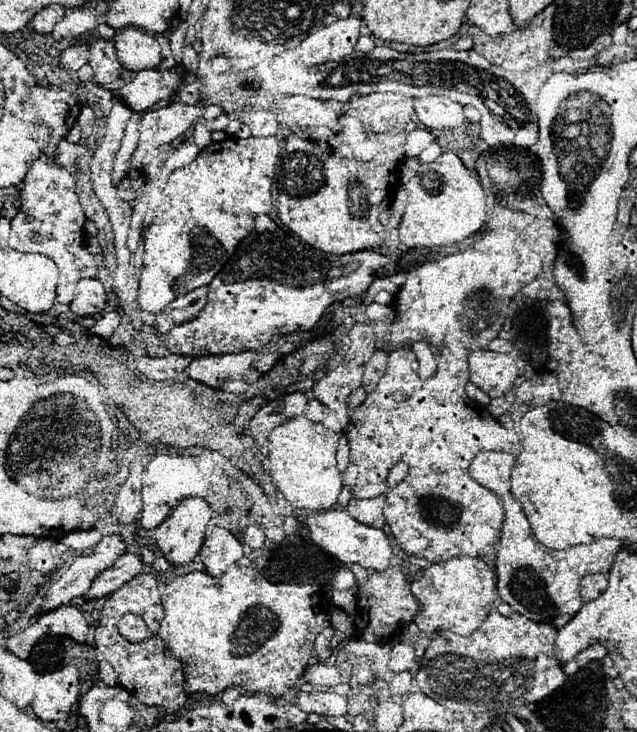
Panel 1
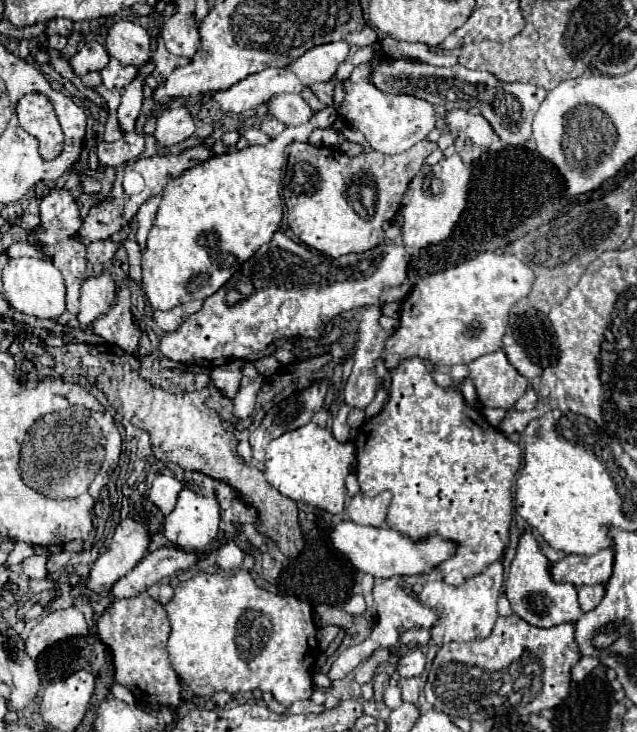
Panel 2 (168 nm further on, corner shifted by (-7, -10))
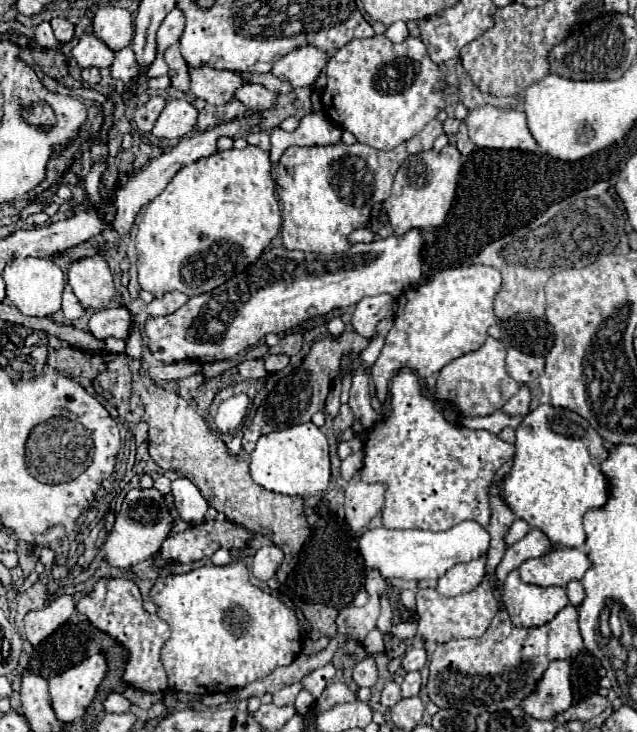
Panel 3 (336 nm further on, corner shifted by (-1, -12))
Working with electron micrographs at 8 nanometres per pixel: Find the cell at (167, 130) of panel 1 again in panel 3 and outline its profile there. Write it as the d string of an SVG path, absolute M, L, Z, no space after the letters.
M171 100L159 114L155 128L151 130L157 138L183 138L197 124L197 110L187 100Z

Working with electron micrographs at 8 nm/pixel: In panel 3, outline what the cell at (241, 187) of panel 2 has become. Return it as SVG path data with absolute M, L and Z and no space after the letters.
M247 146L245 150L223 150L223 152L217 152L213 156L207 156L207 158L201 158L185 168L181 168L173 180L167 184L167 188L153 200L149 202L143 210L141 210L141 218L139 218L139 224L137 224L137 270L139 270L139 286L141 290L147 290L151 292L155 298L159 296L165 296L167 292L183 292L187 294L189 298L191 296L199 296L199 294L205 294L205 292L211 292L213 288L221 286L223 282L227 282L229 278L233 278L235 274L243 272L249 264L253 264L261 252L271 244L271 240L277 236L277 232L281 230L281 210L279 210L279 202L275 198L276 185L273 182L273 176L271 176L271 160L269 160L269 152L257 148L257 146Z

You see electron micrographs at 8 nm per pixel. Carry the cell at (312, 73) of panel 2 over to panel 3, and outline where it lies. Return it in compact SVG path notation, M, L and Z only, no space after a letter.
M305 46L283 56L275 66L273 74L279 80L289 82L293 88L311 88L319 72L327 64L327 54L315 46Z

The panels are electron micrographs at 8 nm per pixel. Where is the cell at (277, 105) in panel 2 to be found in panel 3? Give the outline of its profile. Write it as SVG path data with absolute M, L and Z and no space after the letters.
M245 84L235 92L235 98L253 112L265 112L265 110L275 108L277 92L271 92L263 88L261 84Z

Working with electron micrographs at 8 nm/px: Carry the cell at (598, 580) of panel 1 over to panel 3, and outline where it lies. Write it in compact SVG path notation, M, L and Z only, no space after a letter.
M569 582L569 584L567 584L567 596L569 596L571 606L579 608L579 604L583 602L583 596L585 596L583 584L581 584L581 582Z

